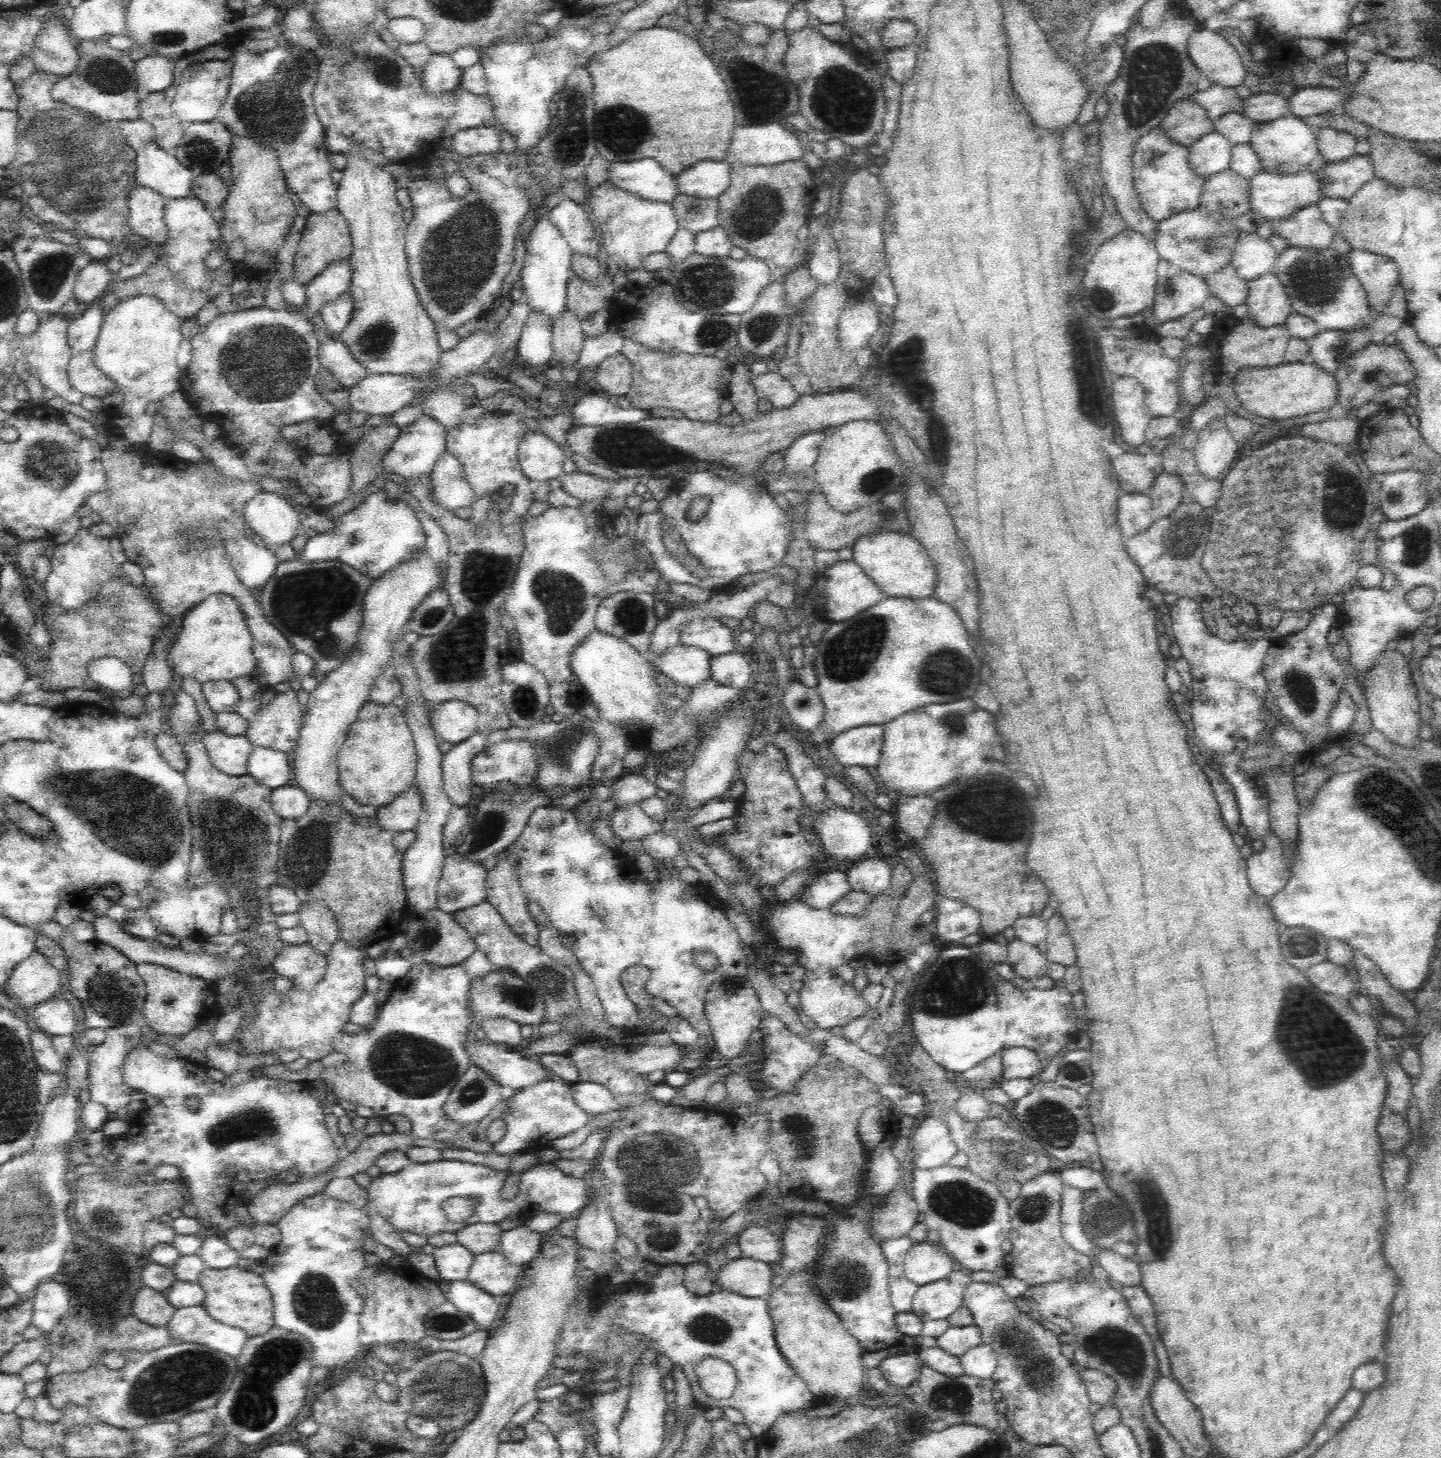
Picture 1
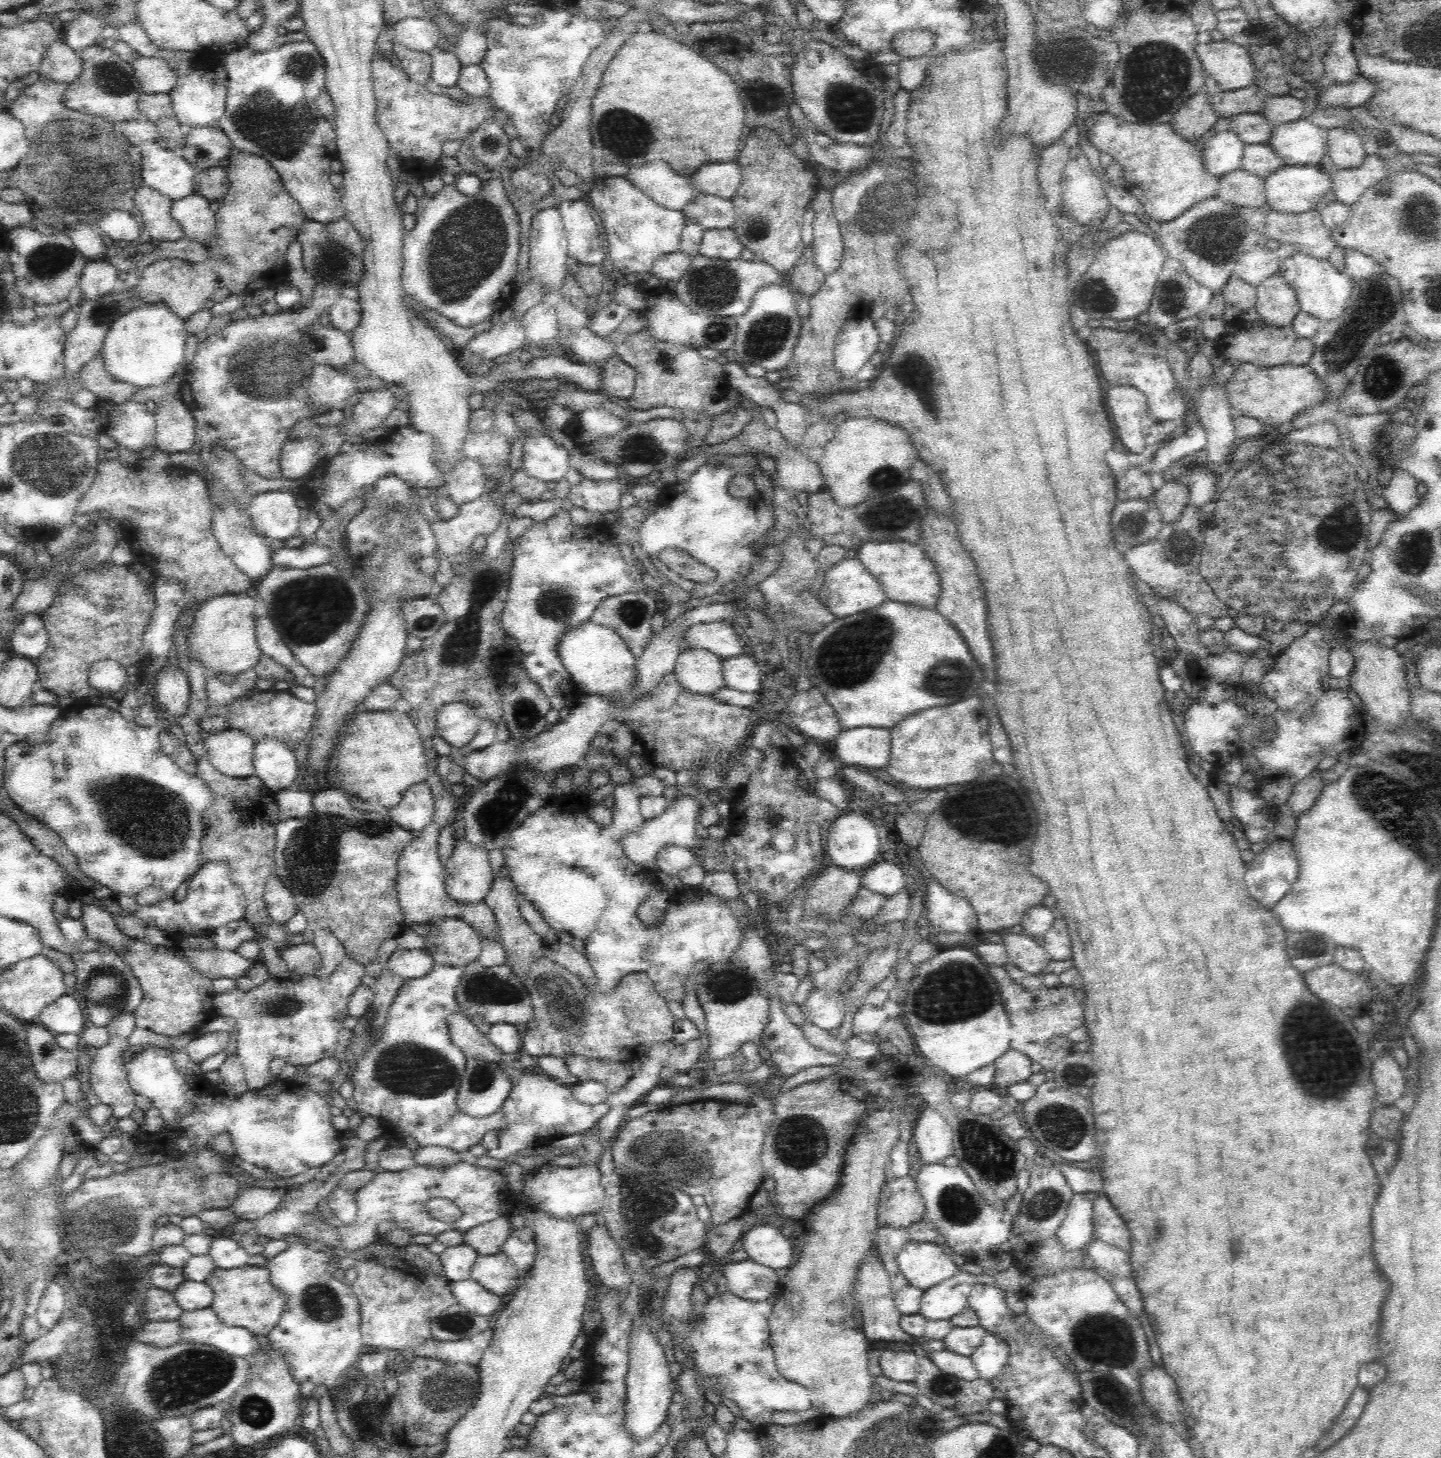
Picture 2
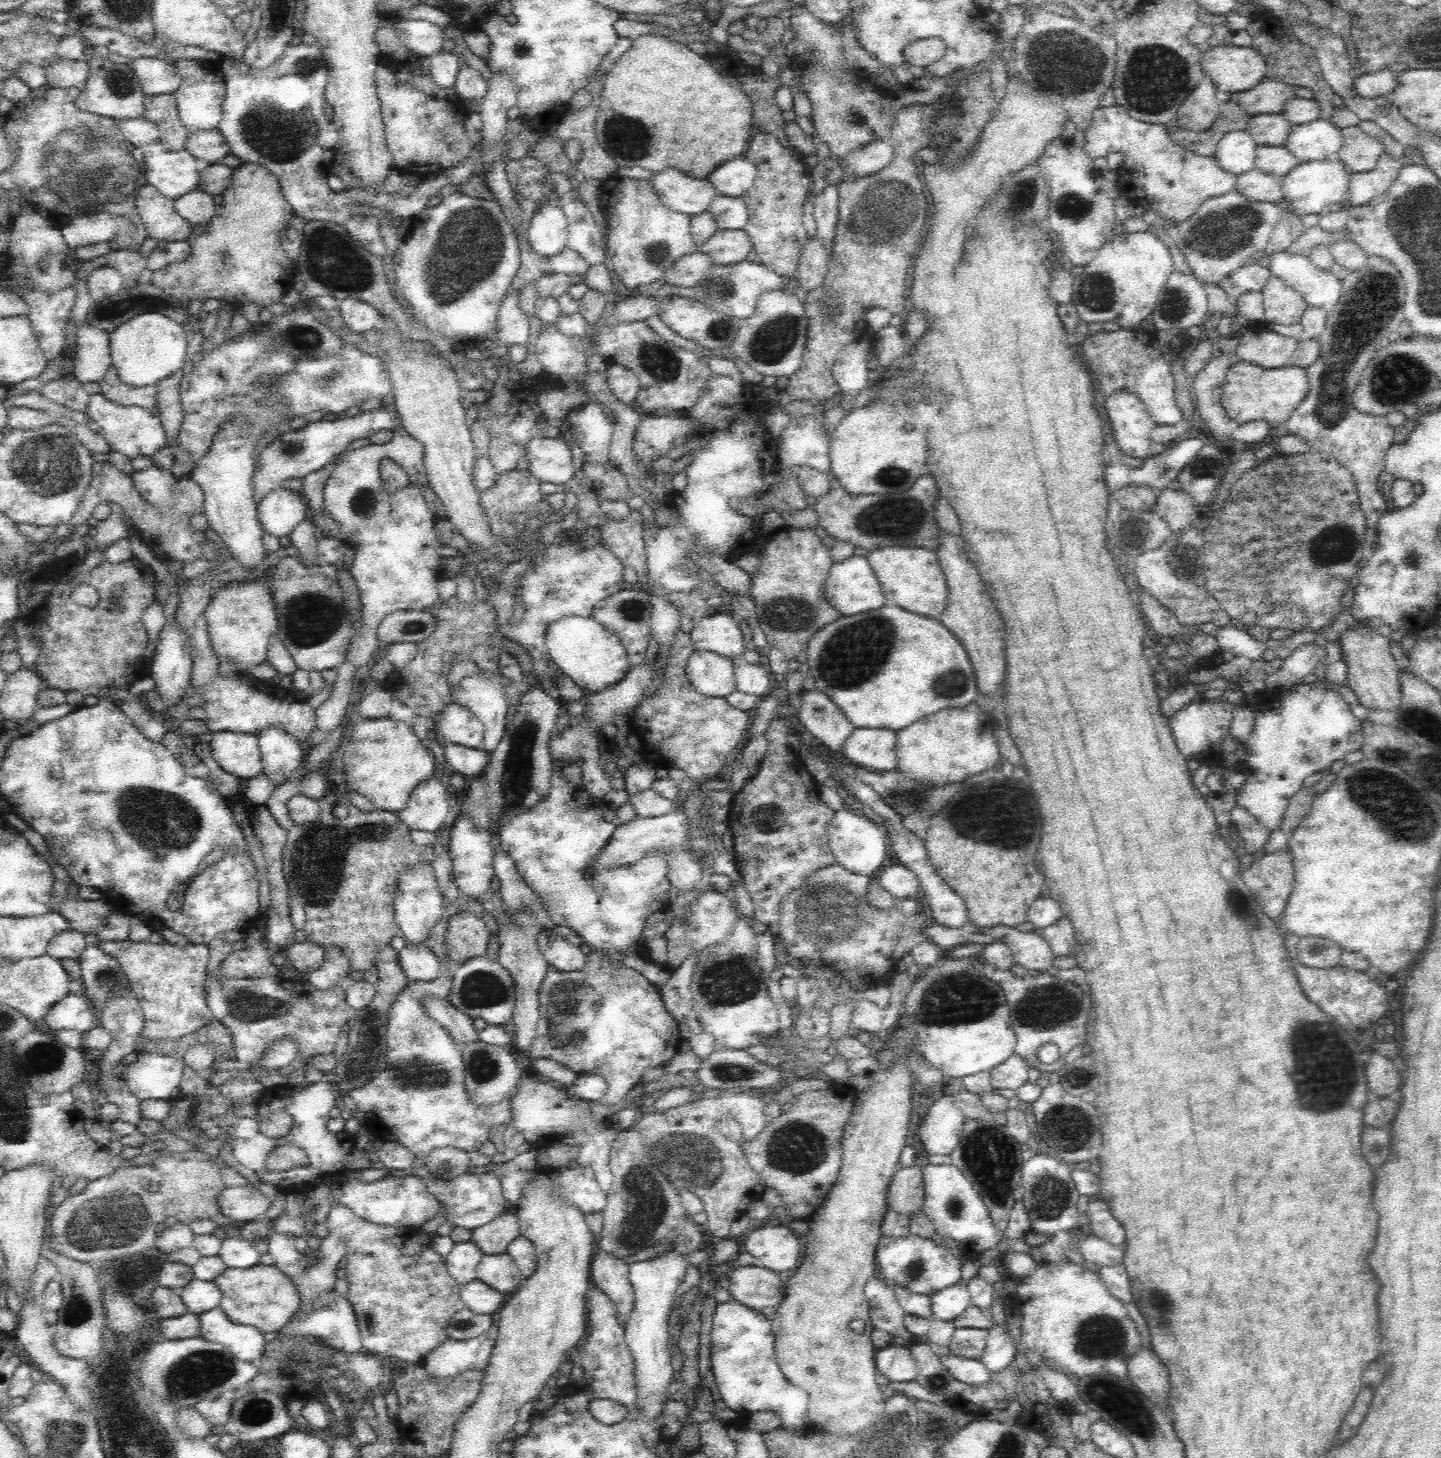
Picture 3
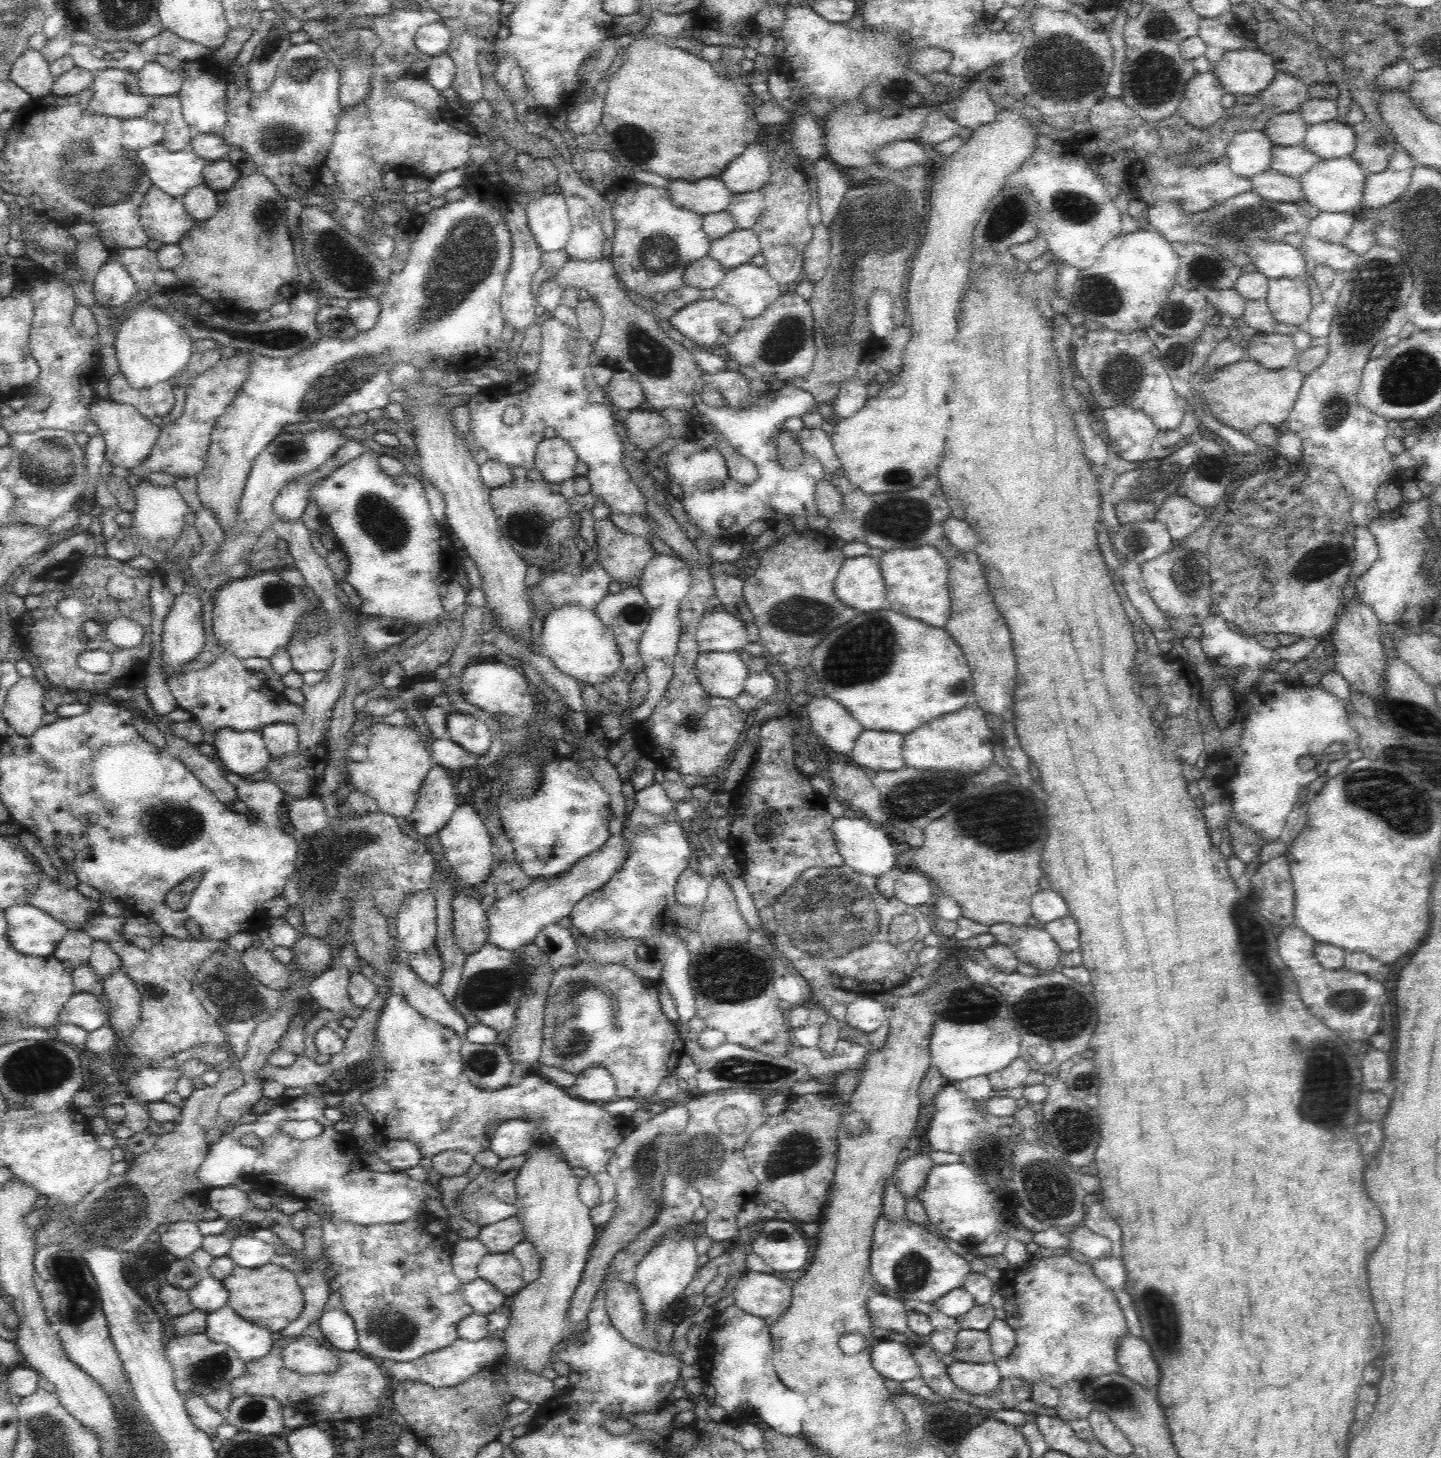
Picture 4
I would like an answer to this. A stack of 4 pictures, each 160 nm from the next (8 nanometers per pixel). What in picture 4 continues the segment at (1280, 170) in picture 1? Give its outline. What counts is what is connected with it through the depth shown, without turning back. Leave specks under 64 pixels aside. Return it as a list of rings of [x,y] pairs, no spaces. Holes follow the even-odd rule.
[[[1330,120],[1309,125],[1303,145],[1320,159],[1338,159],[1349,156],[1355,150],[1356,133],[1345,122]]]

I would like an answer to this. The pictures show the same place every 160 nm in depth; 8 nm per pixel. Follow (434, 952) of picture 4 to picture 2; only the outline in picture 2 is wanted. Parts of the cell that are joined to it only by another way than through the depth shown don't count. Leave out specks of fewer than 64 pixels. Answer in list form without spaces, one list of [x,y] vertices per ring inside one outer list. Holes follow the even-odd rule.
[[[401,946],[387,960],[389,972],[400,979],[418,979],[431,972],[434,960],[422,949],[404,949]]]

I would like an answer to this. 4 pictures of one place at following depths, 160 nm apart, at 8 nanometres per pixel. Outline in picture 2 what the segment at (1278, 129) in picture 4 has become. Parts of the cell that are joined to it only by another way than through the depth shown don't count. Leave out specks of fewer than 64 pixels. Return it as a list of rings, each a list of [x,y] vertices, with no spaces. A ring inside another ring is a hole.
[[[1242,112],[1230,117],[1230,129],[1246,144],[1265,144],[1271,138],[1273,126],[1261,113]]]

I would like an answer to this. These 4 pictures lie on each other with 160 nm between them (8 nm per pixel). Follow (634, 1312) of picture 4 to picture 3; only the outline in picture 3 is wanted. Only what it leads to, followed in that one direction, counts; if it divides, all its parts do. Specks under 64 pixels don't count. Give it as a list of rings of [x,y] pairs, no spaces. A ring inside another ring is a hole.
[[[598,1250],[591,1262],[591,1280],[616,1307],[619,1323],[626,1324],[632,1312],[635,1294],[629,1281],[629,1266],[625,1259]]]

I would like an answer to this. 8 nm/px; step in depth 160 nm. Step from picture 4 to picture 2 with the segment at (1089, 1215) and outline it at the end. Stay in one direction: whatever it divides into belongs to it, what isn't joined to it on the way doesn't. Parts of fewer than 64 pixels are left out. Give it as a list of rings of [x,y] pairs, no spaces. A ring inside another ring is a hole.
[[[1102,1192],[1100,1196],[1093,1196],[1094,1240],[1118,1247],[1129,1252],[1132,1246],[1132,1237],[1127,1224],[1122,1220],[1120,1213],[1111,1205],[1110,1199]]]

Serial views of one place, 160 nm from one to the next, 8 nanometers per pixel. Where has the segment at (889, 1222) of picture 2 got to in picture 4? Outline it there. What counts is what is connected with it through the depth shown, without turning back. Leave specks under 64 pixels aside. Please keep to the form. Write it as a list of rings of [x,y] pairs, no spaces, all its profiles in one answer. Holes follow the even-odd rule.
[[[916,1153],[898,1164],[892,1178],[898,1193],[902,1193],[906,1200],[915,1197],[918,1190],[926,1184],[930,1168],[934,1165],[928,1154]]]

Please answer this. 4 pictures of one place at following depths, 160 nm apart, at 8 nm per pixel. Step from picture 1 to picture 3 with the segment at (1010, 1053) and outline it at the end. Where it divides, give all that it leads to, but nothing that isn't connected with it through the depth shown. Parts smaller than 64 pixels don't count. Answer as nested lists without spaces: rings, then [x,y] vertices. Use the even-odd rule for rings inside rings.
[[[1018,1054],[1008,1056],[1002,1064],[998,1064],[989,1070],[991,1074],[991,1086],[996,1088],[996,1092],[1002,1088],[1010,1088],[1010,1096],[1028,1081],[1028,1063]]]

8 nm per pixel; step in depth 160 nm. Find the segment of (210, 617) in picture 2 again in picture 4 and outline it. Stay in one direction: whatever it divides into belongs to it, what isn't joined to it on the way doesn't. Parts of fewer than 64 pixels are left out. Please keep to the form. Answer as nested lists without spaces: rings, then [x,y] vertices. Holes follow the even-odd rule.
[[[273,569],[262,570],[244,580],[231,579],[219,588],[213,588],[213,637],[236,658],[270,658],[277,648],[285,647],[295,632],[297,623],[305,614],[308,588],[292,585],[280,578]]]

